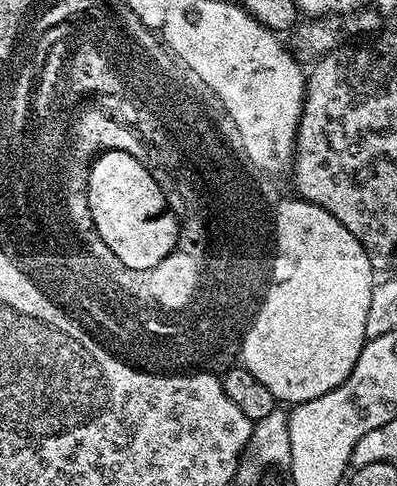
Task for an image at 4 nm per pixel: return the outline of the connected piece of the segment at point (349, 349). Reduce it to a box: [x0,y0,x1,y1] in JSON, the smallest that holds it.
[240,198,375,406]

